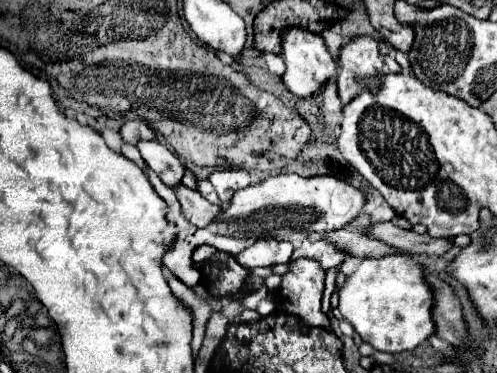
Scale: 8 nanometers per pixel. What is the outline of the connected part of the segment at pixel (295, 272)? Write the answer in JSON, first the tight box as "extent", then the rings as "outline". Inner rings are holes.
{"extent":[278,260,330,330],"outline":[[[294,260],[290,270],[282,274],[278,294],[284,312],[298,316],[308,326],[330,330],[330,320],[322,312],[324,276],[326,274],[316,260]]]}

